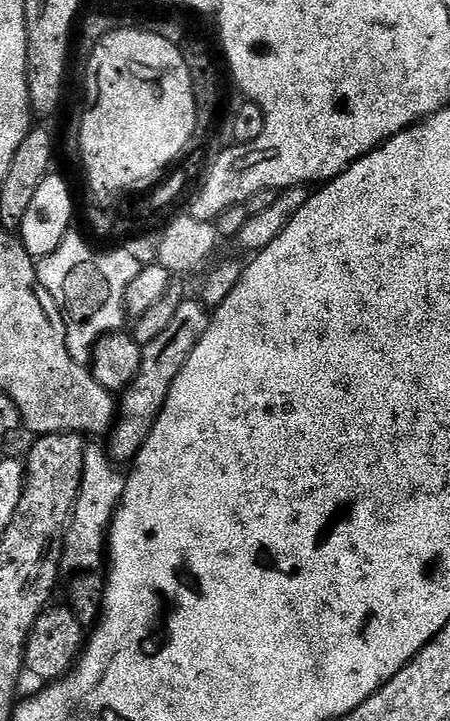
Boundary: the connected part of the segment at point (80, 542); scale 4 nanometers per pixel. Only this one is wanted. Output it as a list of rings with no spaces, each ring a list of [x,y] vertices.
[[[103,447],[84,449],[84,469],[82,486],[76,499],[76,509],[72,511],[72,521],[68,523],[68,534],[64,537],[63,567],[72,574],[95,573],[106,560],[108,530],[124,491],[126,476],[114,463]]]

